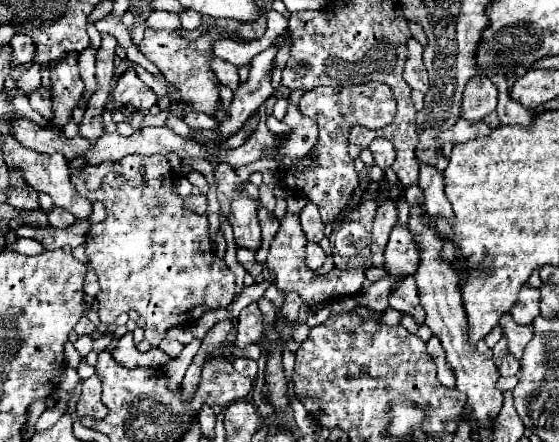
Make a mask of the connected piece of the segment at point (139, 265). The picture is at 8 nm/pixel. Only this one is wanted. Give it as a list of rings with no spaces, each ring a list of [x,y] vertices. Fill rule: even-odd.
[[[131,155],[117,163],[87,165],[73,171],[71,181],[81,197],[91,203],[101,201],[107,207],[105,221],[91,225],[85,241],[87,261],[93,265],[101,285],[97,293],[101,323],[111,325],[121,313],[135,309],[147,321],[145,339],[157,347],[171,327],[193,325],[205,311],[223,309],[235,299],[235,275],[211,249],[209,221],[205,215],[183,209],[183,197],[175,193],[175,179],[163,155]]]

